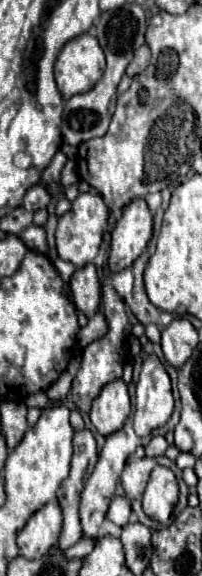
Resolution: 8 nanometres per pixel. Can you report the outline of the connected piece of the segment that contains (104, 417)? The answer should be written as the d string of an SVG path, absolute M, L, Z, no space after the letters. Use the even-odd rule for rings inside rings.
M113 379L95 397L91 407L91 423L101 435L107 437L123 427L129 411L131 405L127 395L127 383L123 379Z

